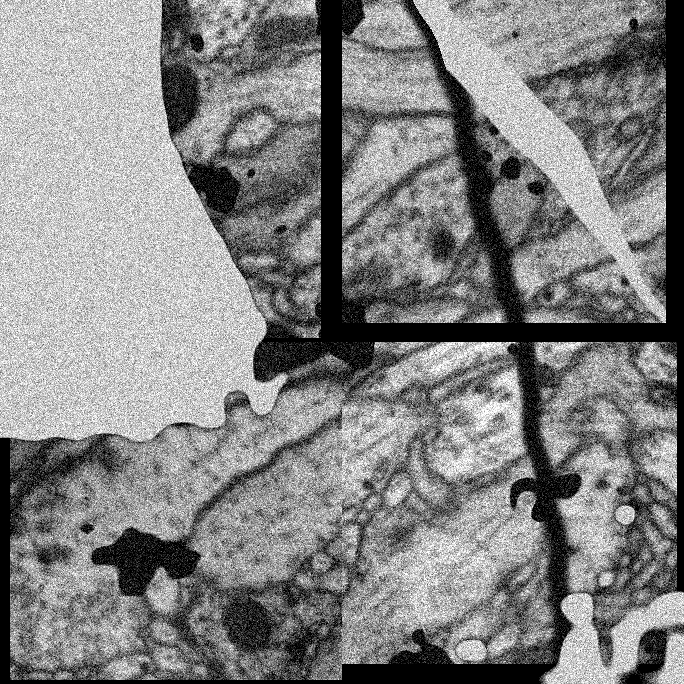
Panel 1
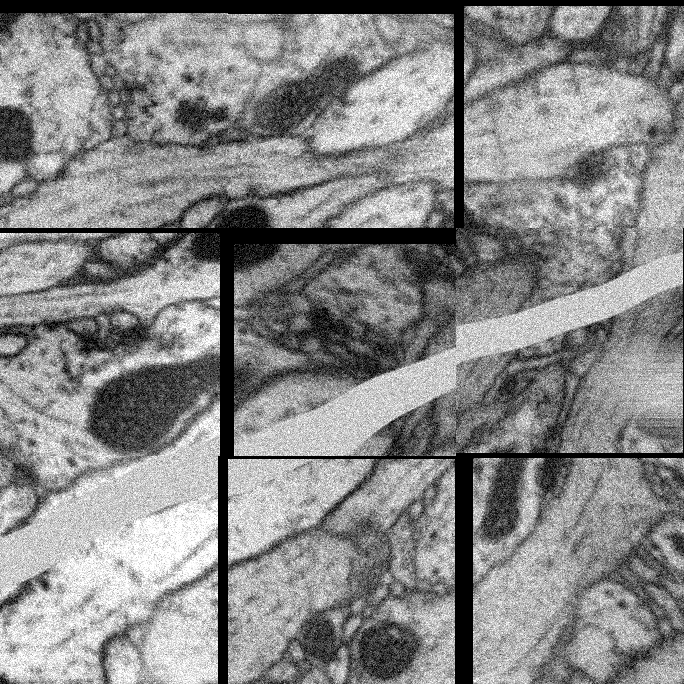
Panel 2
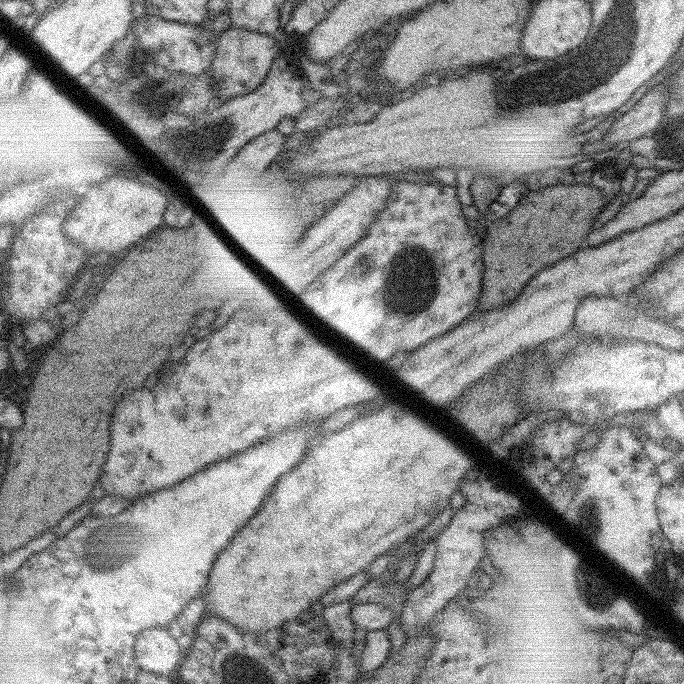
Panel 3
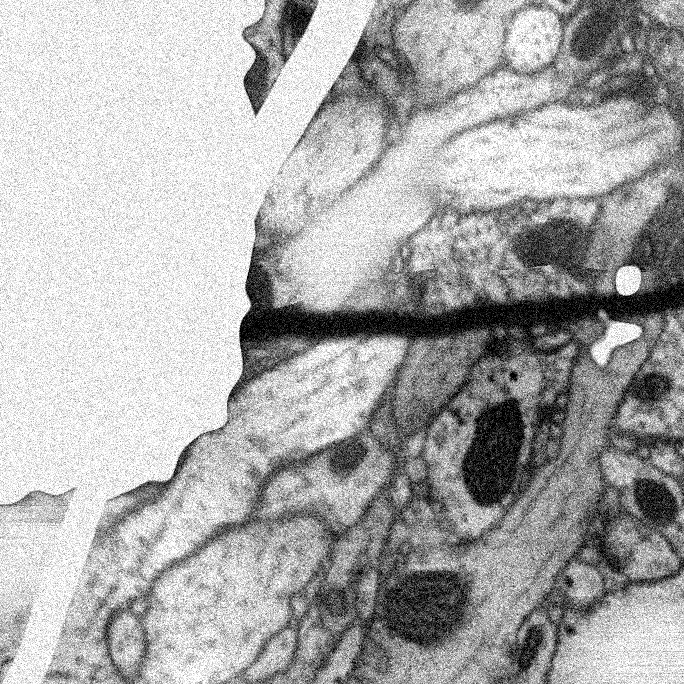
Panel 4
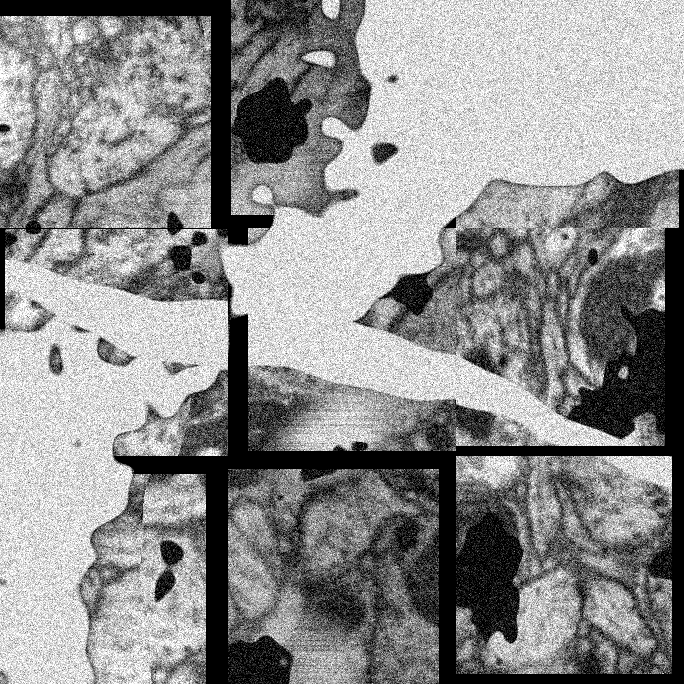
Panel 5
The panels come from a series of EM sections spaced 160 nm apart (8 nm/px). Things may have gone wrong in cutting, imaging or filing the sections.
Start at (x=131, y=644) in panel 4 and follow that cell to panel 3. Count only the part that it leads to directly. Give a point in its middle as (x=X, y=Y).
(x=159, y=652)

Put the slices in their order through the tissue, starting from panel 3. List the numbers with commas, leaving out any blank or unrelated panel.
3, 1, 2, 4, 5

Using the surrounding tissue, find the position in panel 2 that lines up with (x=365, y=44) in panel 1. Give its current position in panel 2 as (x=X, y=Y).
(x=326, y=137)

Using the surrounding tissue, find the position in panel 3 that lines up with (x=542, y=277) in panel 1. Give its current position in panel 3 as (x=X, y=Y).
(x=578, y=303)

